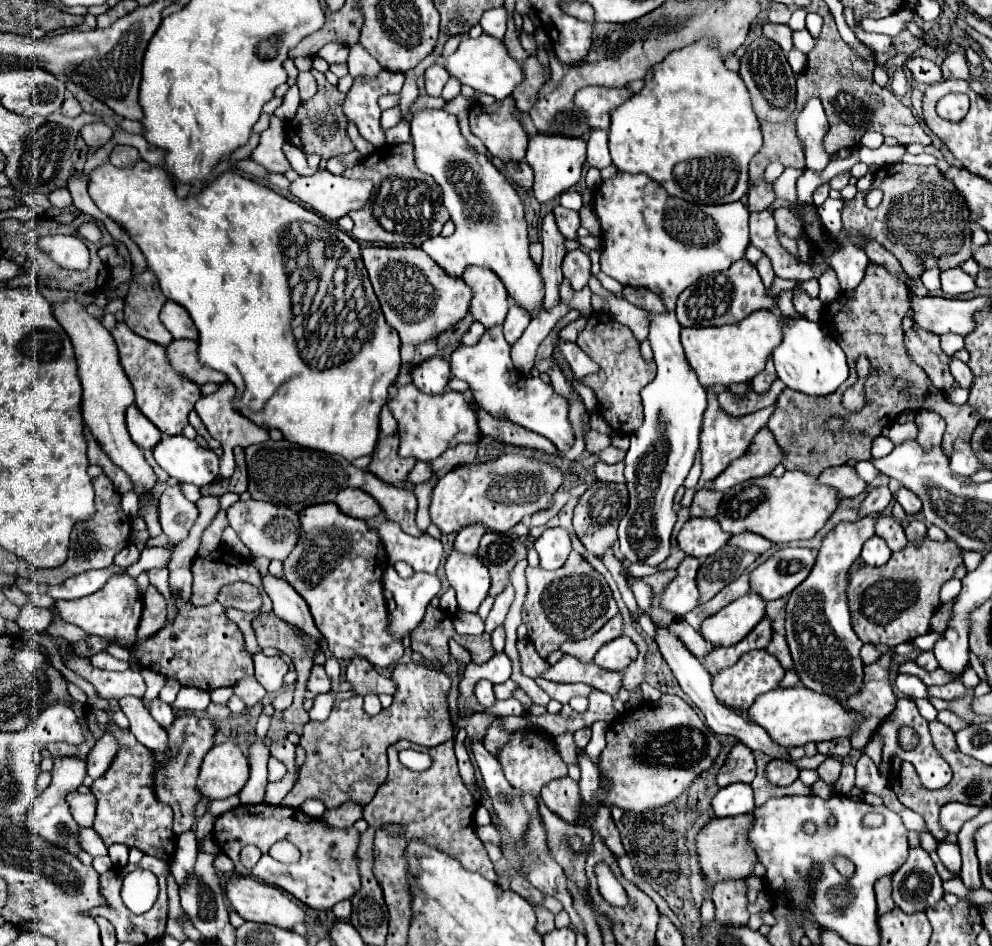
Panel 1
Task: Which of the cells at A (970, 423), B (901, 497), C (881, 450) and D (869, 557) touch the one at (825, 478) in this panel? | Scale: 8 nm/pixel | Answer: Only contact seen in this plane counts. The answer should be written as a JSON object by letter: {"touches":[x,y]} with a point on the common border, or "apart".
{"A":{"touches":[832,466]},"B":"apart","C":"apart","D":"apart"}

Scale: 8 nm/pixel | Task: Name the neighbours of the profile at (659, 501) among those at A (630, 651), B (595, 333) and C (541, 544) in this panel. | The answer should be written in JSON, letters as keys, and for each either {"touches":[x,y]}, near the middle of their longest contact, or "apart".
{"A":"apart","B":{"touches":[640,397]},"C":"apart"}

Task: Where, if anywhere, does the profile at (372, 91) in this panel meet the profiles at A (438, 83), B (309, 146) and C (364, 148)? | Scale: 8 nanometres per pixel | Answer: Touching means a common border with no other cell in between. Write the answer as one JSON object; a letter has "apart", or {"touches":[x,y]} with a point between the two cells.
{"A":"apart","B":{"touches":[342,110]},"C":{"touches":[362,135]}}

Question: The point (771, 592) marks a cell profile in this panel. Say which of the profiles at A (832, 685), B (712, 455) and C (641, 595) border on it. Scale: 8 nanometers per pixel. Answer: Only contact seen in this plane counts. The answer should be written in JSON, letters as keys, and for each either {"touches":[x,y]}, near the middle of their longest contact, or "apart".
{"A":{"touches":[805,578]},"B":"apart","C":"apart"}

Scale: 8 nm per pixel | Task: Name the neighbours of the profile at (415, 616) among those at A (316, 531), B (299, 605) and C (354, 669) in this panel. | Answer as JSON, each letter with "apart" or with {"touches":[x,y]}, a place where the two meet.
{"A":{"touches":[389,629]},"B":"apart","C":"apart"}

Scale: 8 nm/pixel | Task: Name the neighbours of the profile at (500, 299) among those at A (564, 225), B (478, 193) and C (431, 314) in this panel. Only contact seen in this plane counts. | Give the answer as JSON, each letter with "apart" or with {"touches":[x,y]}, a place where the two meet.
{"A":"apart","B":{"touches":[491,271]},"C":{"touches":[471,293]}}

